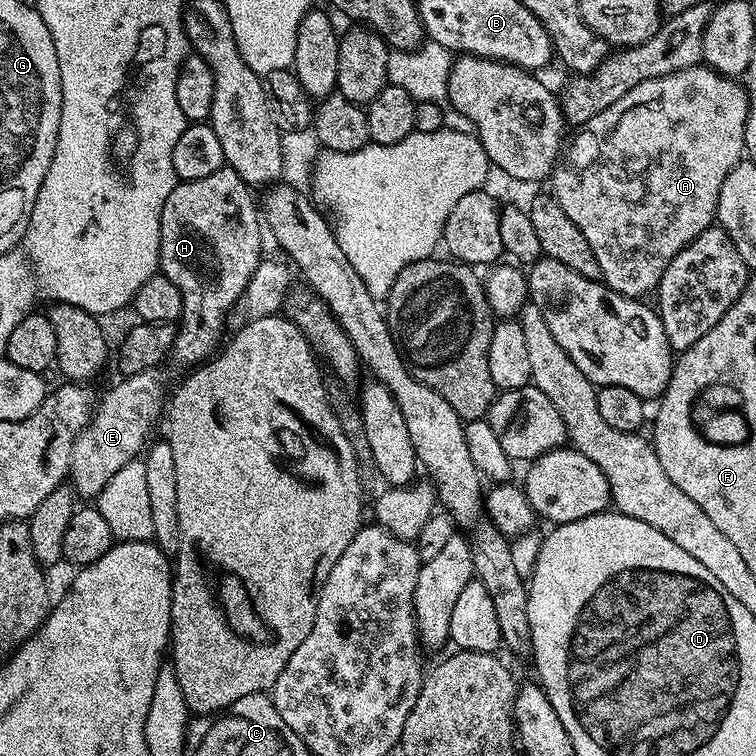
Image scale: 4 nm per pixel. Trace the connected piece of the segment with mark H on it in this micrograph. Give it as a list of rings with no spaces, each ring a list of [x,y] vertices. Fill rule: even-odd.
[[[225,166],[207,178],[177,183],[162,206],[159,271],[182,294],[182,314],[170,353],[180,364],[199,366],[221,347],[224,327],[229,327],[235,306],[261,262],[262,216],[252,192],[233,168]]]

